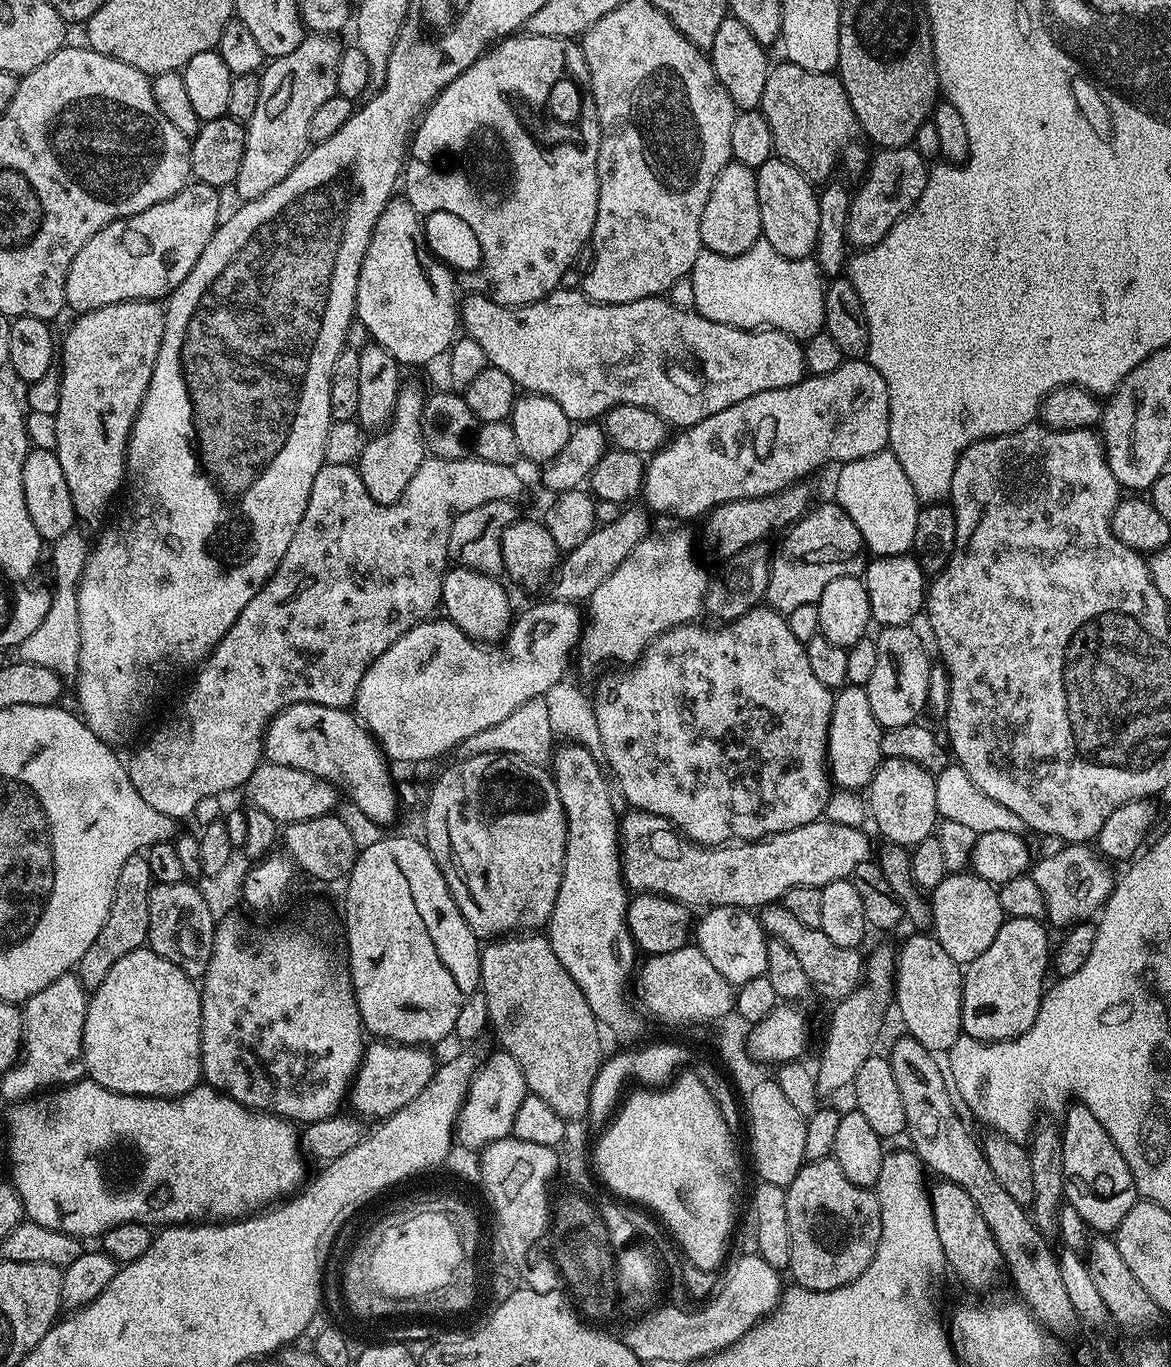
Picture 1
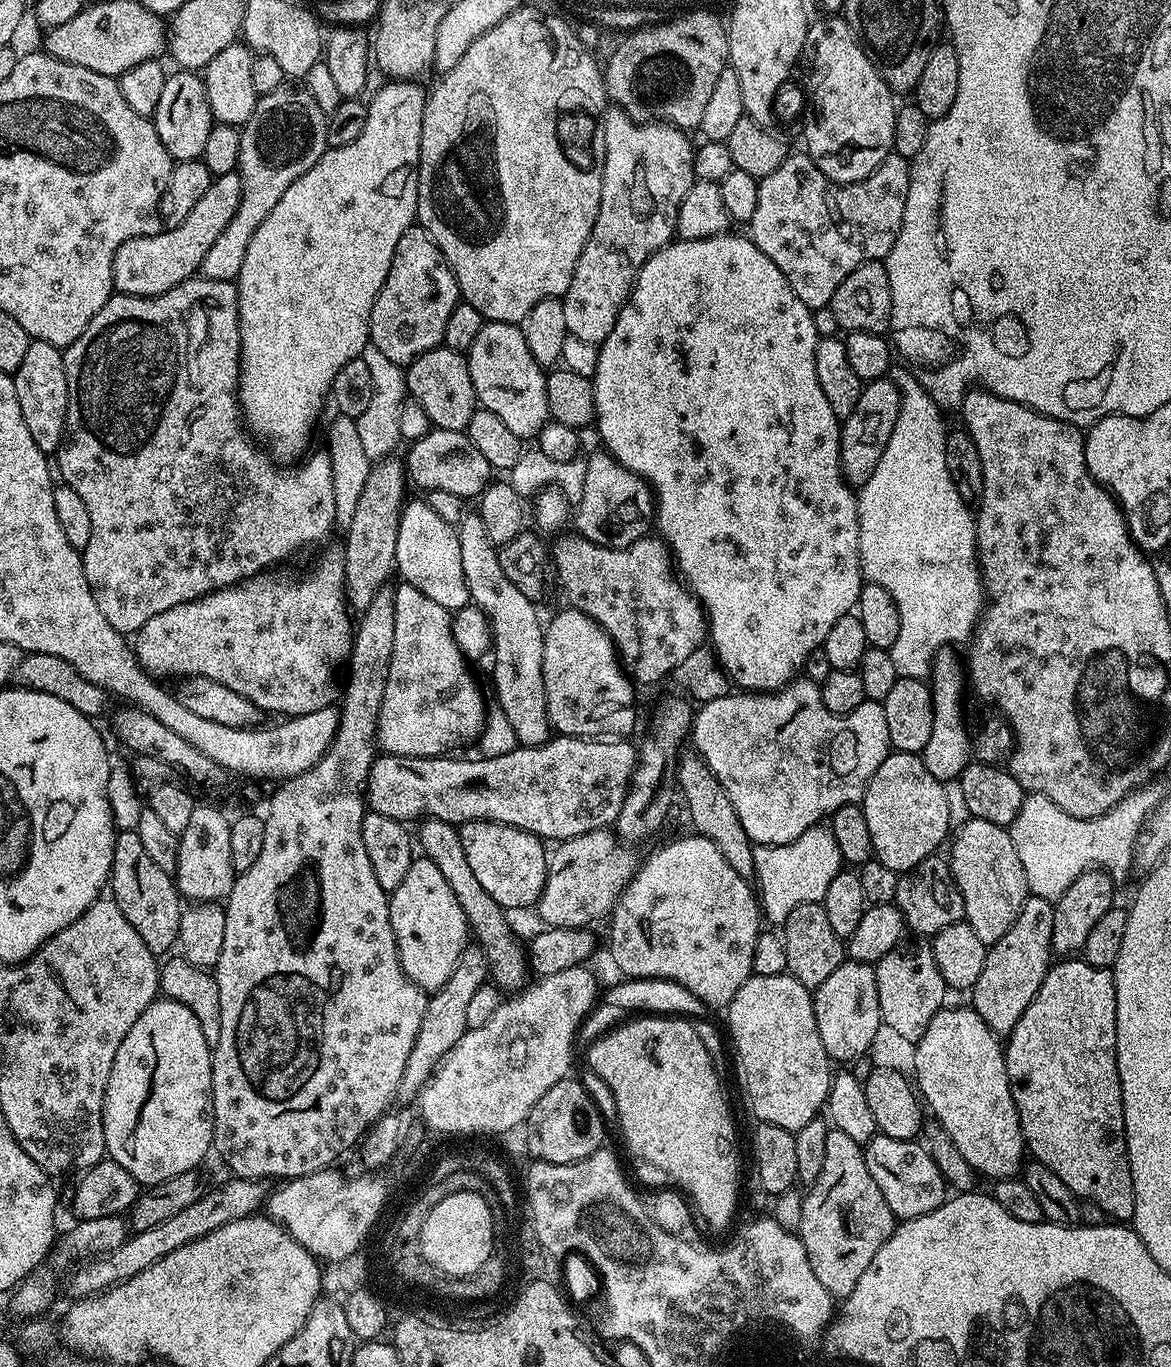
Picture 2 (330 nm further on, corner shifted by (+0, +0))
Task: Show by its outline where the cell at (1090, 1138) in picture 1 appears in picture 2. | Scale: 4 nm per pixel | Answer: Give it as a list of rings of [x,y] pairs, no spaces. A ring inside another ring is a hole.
[[[1083,958],[1061,959],[1049,967],[1034,1002],[1026,1006],[1014,1030],[1007,1033],[1003,1049],[1020,1129],[1027,1151],[1036,1155],[1033,1156],[1035,1163],[1054,1170],[1077,1198],[1099,1206],[1105,1217],[1128,1222],[1134,1214],[1134,1186],[1128,1165],[1124,1103],[1116,1065],[1115,1004],[1115,983],[1109,969],[1096,968]]]

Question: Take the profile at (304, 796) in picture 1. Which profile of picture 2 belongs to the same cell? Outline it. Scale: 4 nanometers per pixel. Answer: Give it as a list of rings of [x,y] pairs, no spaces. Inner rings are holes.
[[[557,735],[555,738],[549,739],[546,744],[517,746],[512,752],[498,757],[477,758],[478,760],[459,760],[459,758],[453,758],[448,763],[448,768],[371,768],[368,772],[368,782],[366,785],[366,804],[371,811],[401,822],[409,822],[408,820],[416,822],[421,818],[431,818],[434,820],[445,820],[447,824],[459,826],[465,824],[468,820],[492,820],[496,824],[509,824],[515,828],[521,828],[523,832],[533,832],[545,841],[563,842],[575,836],[593,832],[599,828],[608,828],[615,825],[616,820],[619,818],[624,796],[627,795],[629,785],[633,781],[633,773],[636,771],[636,761],[638,759],[637,749],[635,747],[631,748],[627,744],[628,742],[624,738],[577,738],[574,736]]]

